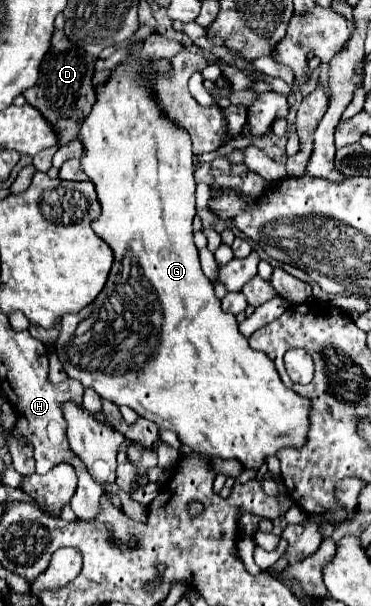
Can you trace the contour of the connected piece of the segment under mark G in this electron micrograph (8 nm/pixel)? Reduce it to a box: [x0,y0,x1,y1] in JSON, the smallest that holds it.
[55,53,311,471]

